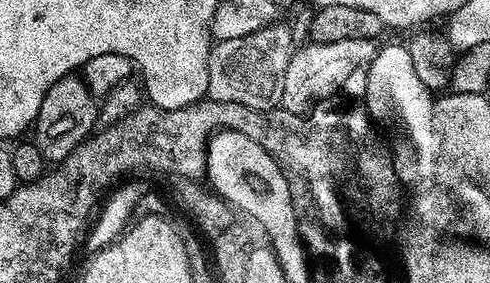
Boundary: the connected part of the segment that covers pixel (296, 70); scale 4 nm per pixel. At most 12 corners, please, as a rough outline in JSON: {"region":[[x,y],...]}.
{"region":[[373,39],[310,41],[291,54],[281,110],[337,96],[373,59]]}

